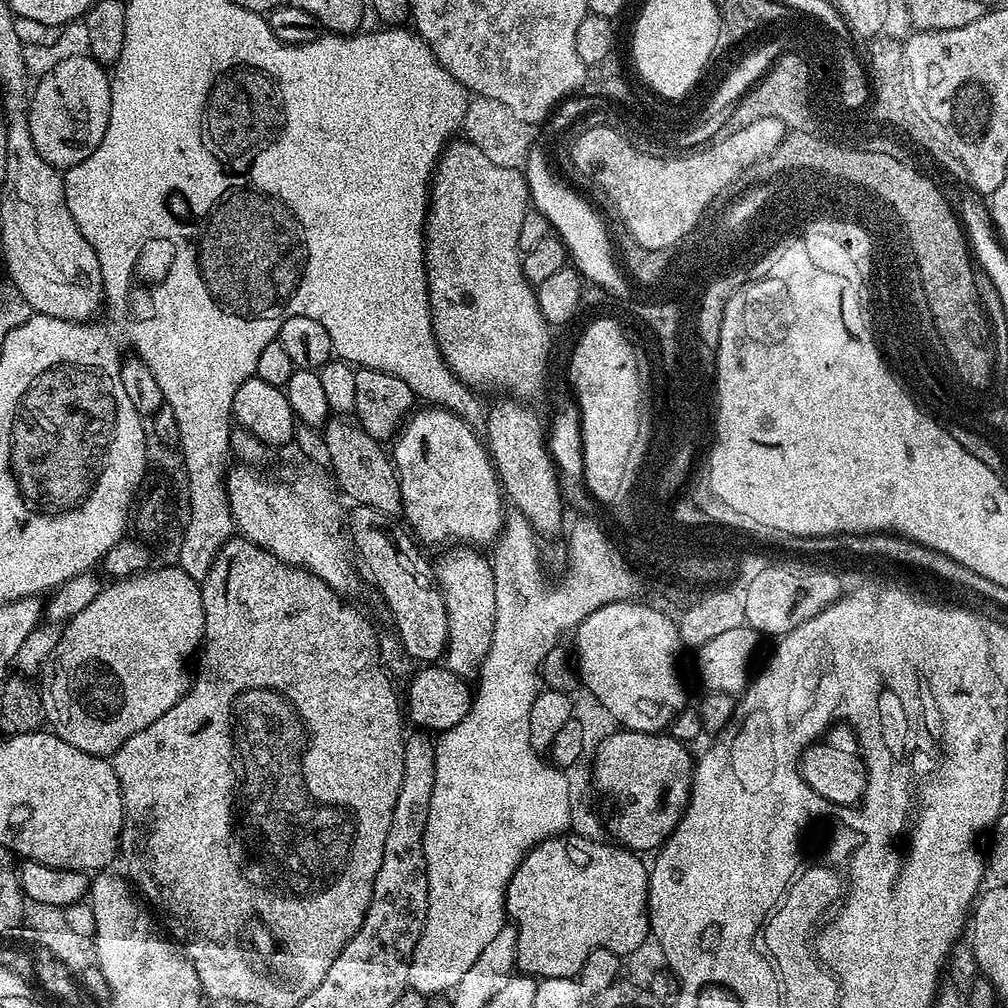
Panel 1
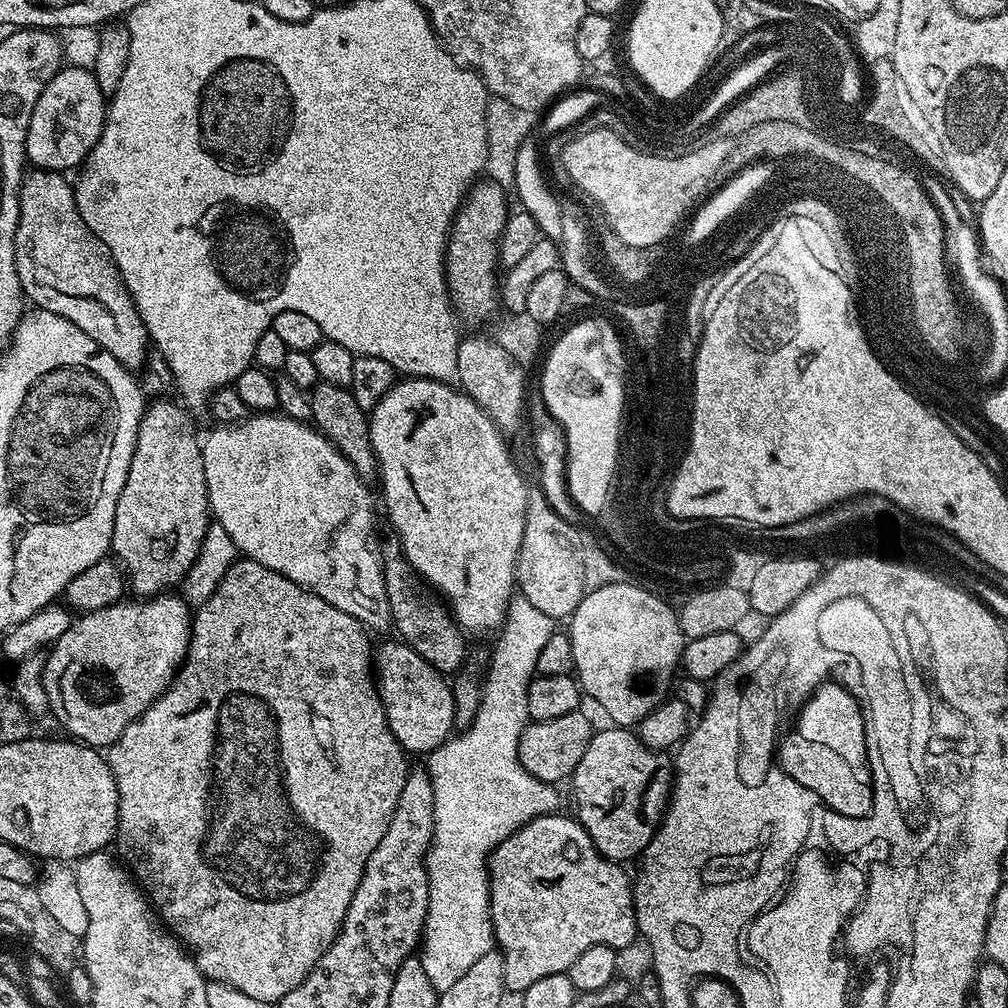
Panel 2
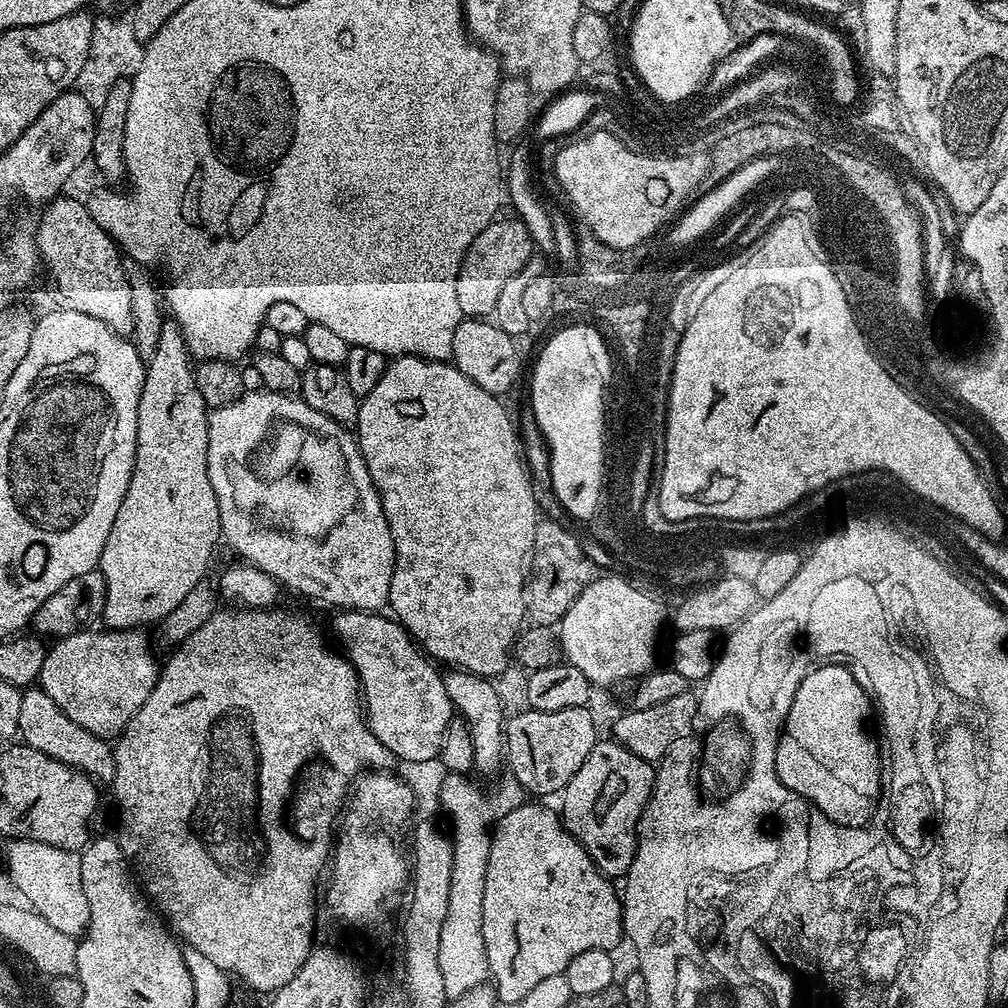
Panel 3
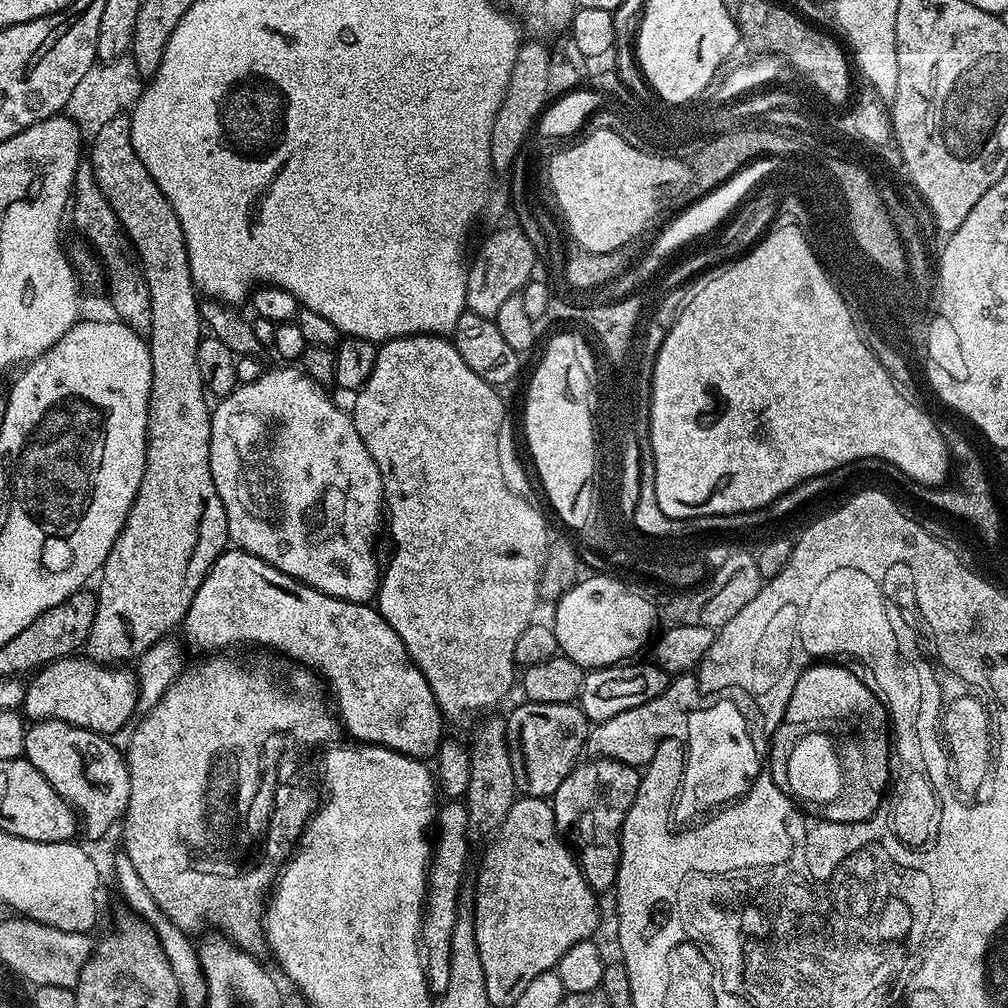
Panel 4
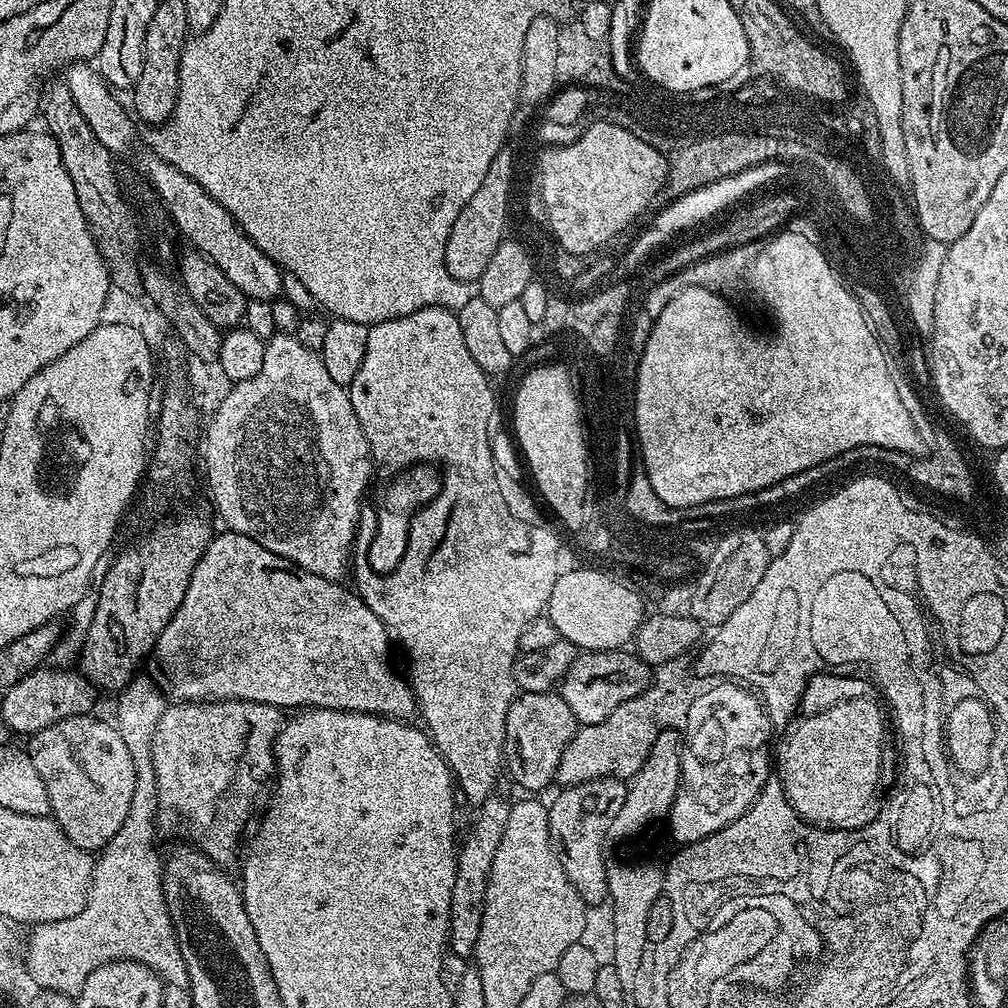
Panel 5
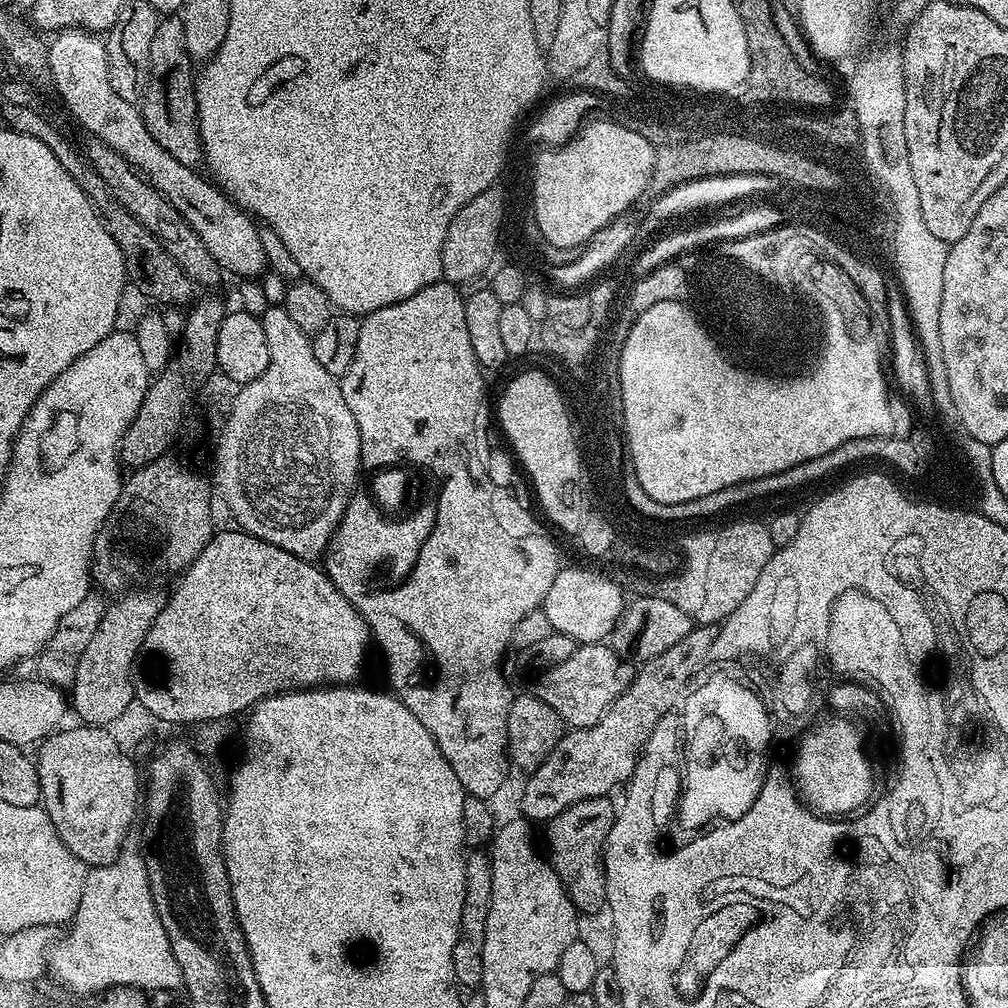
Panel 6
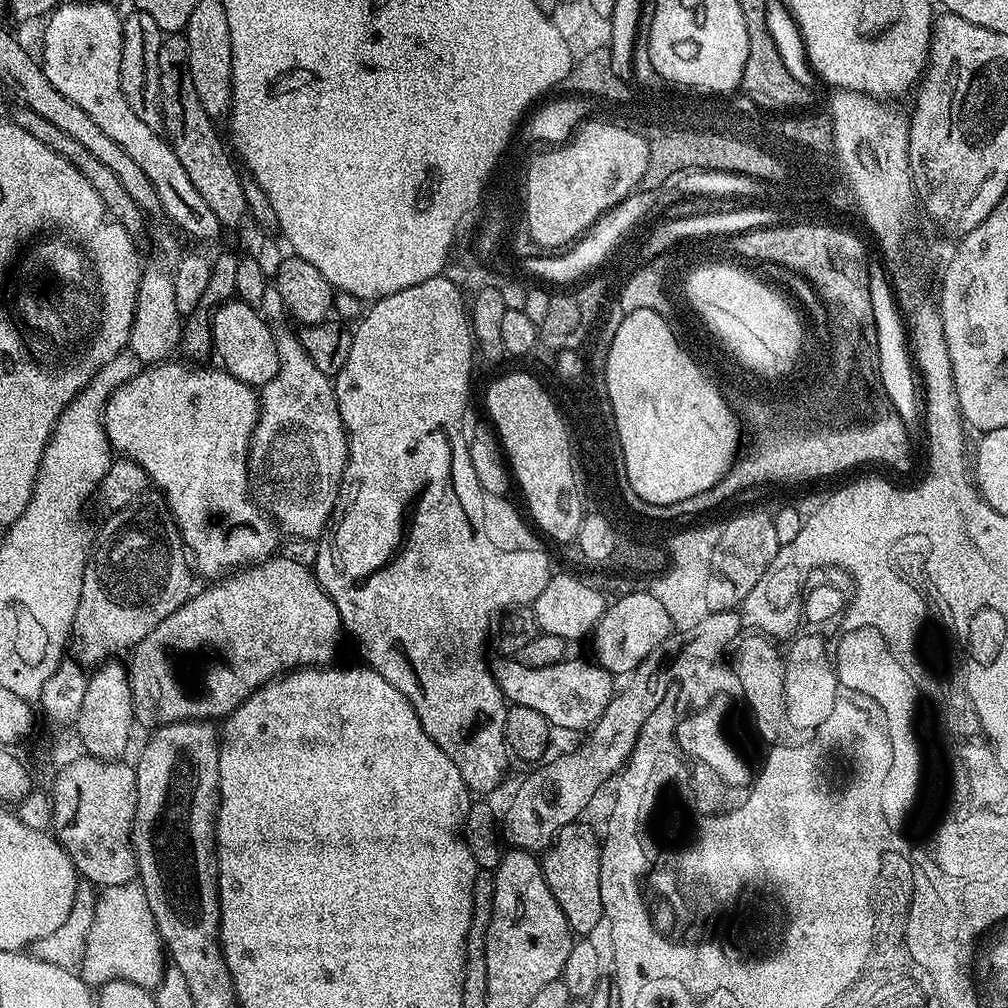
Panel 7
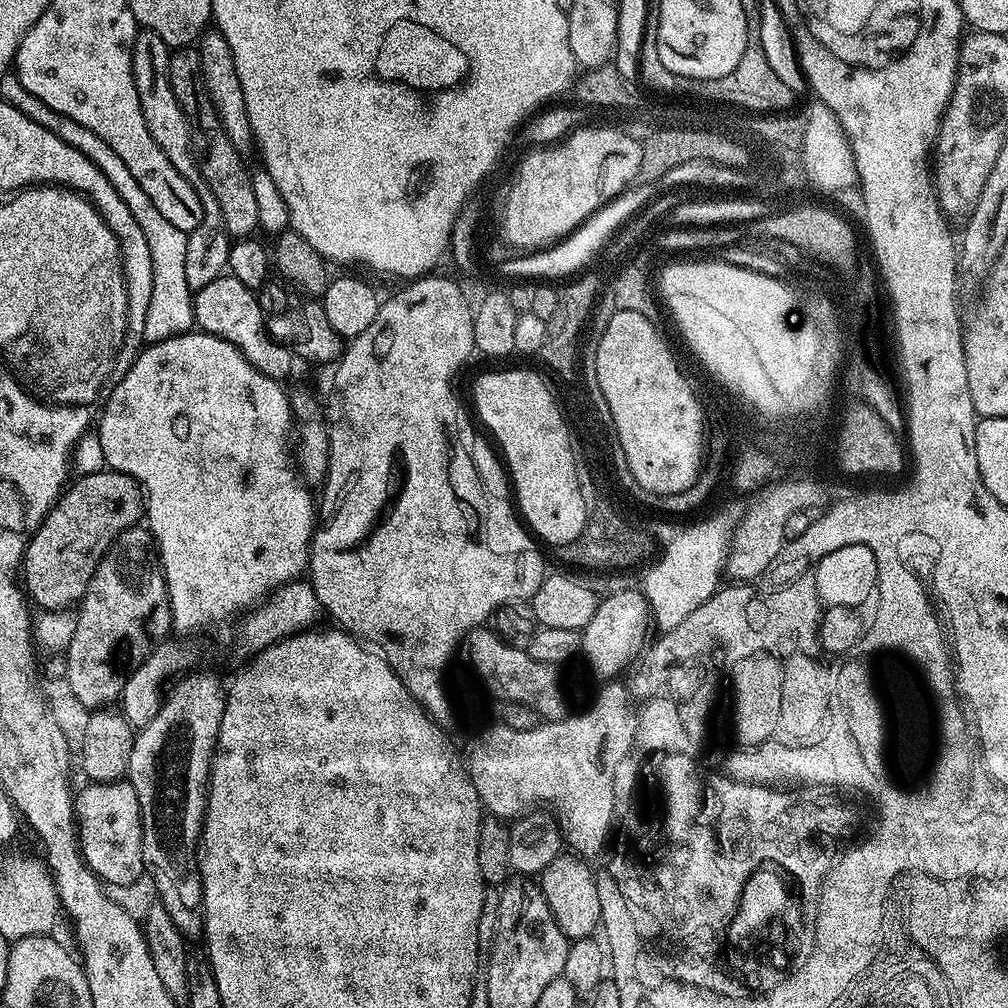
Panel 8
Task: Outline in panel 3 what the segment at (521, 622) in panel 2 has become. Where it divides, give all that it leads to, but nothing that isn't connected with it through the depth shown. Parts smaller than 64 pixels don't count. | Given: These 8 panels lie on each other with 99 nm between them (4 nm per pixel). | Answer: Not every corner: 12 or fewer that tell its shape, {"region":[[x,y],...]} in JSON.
{"region":[[445,775],[453,877],[438,967],[454,1001],[489,979],[482,890],[490,829],[525,803],[506,778]]}

